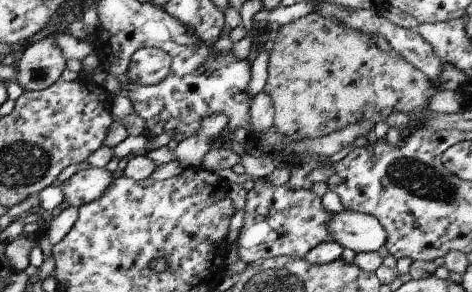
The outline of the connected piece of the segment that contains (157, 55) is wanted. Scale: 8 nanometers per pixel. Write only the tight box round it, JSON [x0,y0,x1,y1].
[126,48,170,86]

